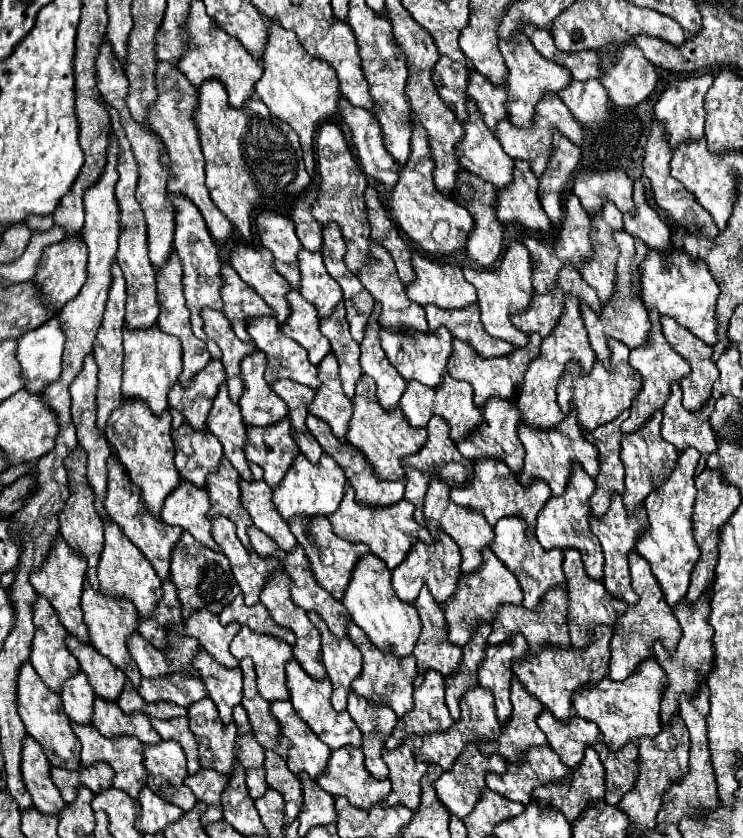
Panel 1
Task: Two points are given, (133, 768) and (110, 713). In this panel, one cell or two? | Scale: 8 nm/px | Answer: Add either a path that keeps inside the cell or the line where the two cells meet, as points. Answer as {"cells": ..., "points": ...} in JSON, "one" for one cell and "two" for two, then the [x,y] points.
{"cells":"two","points":[[91,725],[100,734],[109,737],[137,736],[138,740],[143,742],[143,744]]}

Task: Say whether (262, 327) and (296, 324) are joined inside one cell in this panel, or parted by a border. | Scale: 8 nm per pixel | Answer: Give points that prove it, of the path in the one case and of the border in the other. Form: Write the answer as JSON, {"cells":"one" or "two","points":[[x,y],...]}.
{"cells":"two","points":[[279,323],[280,330],[289,339],[303,346],[308,351],[310,362],[313,365],[317,365]]}

